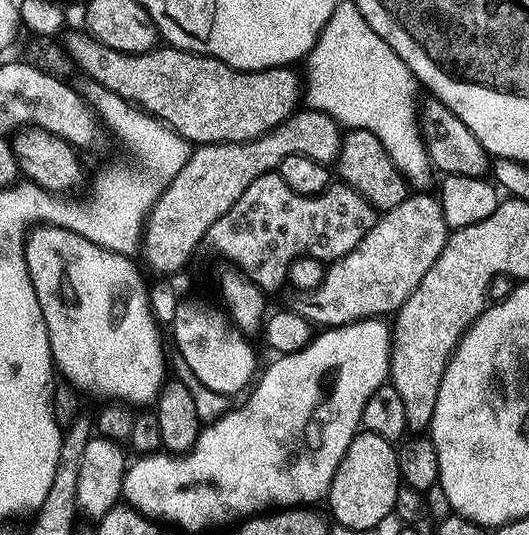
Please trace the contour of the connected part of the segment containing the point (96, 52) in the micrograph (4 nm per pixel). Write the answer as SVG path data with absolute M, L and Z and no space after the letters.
M83 29L70 30L63 35L63 49L66 54L68 49L67 57L74 58L95 85L105 86L133 106L159 118L190 144L254 140L282 124L302 98L301 75L299 78L292 71L295 69L288 66L235 70L217 58L167 44L141 54L118 52Z

